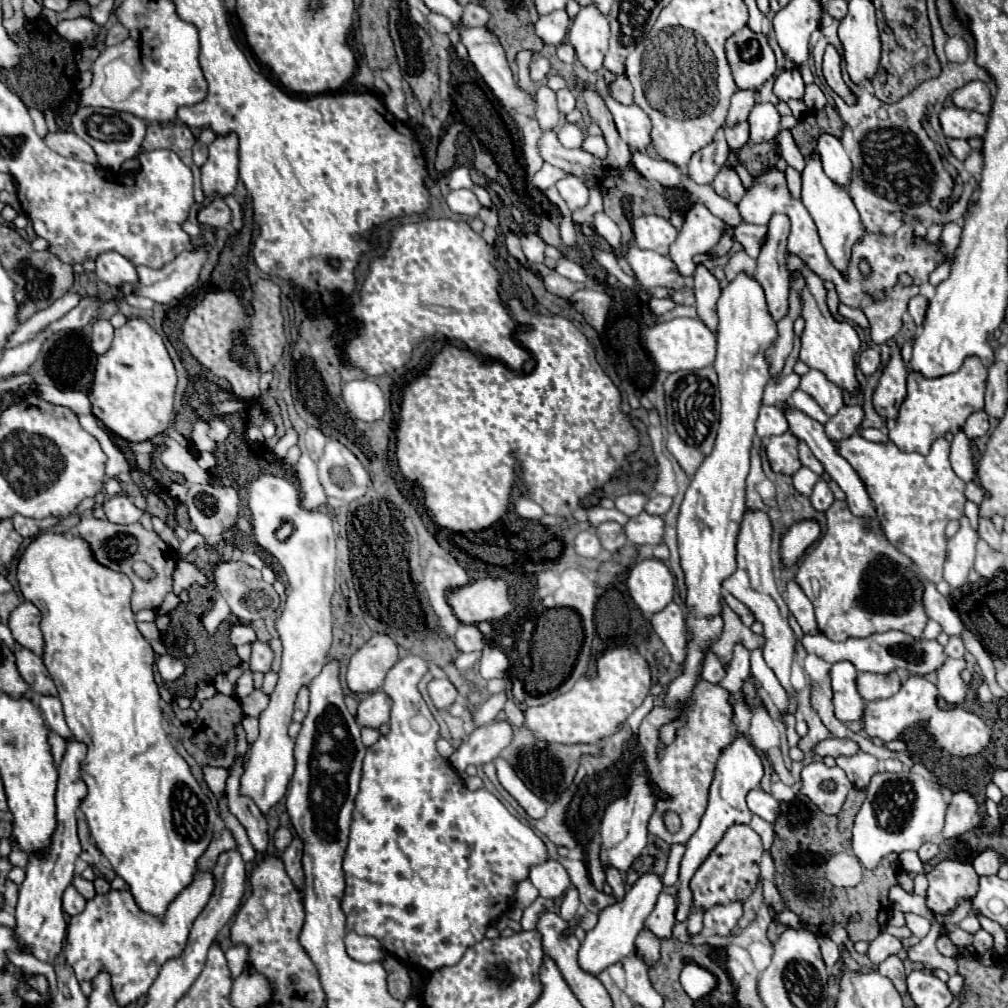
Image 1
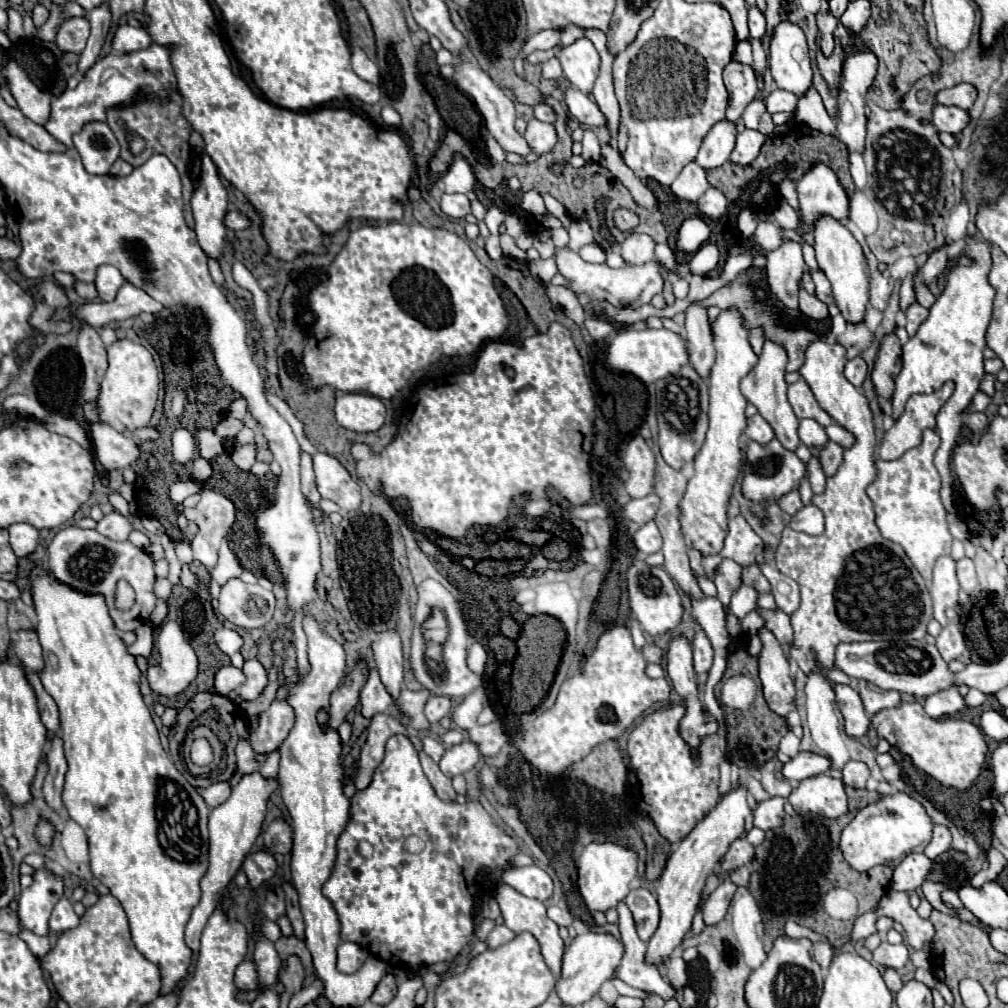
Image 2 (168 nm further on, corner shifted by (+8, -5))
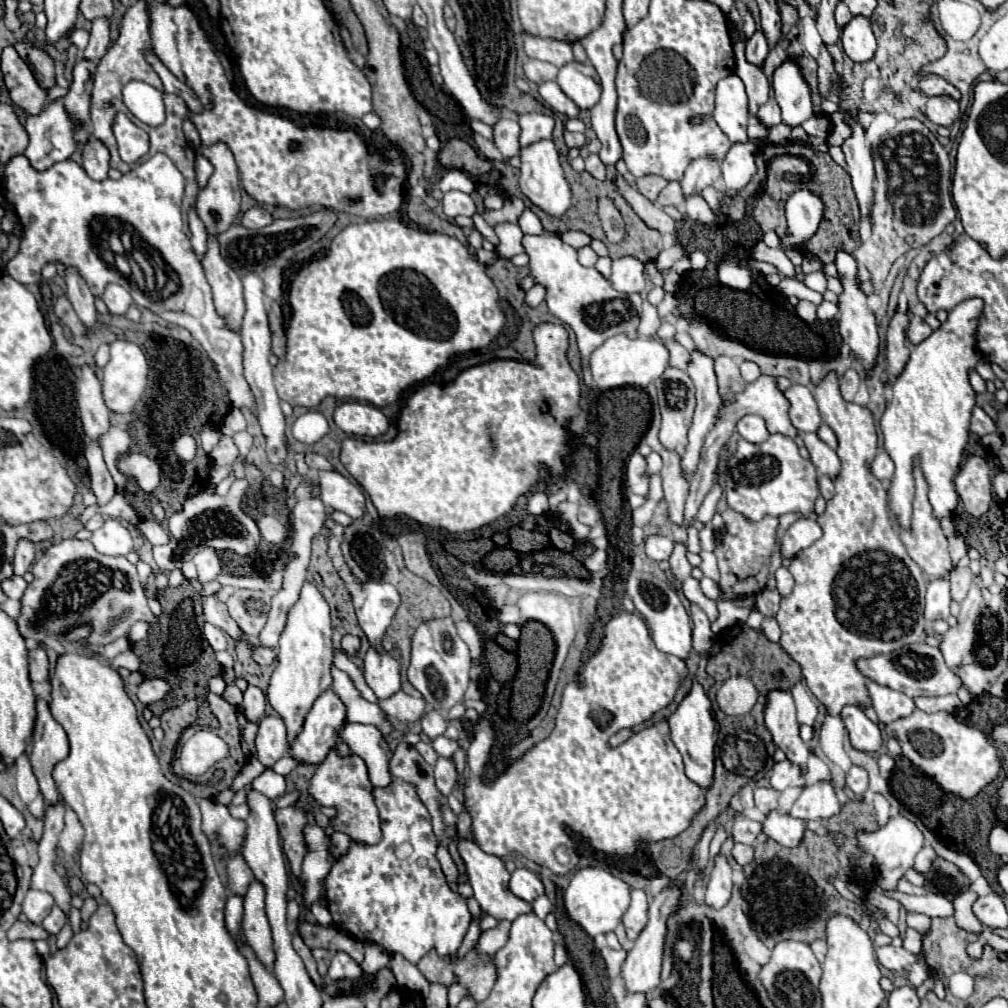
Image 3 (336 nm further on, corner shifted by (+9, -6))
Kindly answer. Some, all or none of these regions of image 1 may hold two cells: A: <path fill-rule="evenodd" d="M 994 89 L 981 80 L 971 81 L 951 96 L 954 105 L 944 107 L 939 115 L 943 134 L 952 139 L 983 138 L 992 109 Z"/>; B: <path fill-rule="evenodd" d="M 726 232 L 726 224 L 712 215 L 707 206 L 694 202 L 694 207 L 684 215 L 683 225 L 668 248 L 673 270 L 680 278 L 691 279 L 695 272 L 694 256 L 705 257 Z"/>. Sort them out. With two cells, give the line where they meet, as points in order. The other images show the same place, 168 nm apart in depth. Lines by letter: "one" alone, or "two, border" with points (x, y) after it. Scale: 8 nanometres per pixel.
A: two, border (954, 105), (976, 110), (987, 116)
B: one

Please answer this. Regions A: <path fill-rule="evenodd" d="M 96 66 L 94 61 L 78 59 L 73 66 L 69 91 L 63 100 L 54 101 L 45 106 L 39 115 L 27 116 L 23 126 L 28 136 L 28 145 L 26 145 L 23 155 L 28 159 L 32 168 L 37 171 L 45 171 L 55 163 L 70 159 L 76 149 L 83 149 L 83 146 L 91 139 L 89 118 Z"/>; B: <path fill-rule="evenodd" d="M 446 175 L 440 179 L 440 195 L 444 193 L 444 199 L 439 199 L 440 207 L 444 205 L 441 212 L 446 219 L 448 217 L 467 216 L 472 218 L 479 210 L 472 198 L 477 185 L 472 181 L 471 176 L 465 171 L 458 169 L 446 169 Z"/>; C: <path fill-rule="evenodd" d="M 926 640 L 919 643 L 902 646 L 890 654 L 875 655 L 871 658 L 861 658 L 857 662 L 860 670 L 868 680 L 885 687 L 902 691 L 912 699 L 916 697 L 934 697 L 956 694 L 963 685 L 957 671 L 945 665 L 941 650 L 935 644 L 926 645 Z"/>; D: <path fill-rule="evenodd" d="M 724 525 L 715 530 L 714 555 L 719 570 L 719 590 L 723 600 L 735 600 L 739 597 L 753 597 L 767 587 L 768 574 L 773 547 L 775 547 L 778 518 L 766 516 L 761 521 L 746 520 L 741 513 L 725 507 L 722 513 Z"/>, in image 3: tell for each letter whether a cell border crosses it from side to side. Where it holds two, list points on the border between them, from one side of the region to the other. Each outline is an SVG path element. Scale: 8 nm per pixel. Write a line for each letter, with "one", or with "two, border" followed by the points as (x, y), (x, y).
A: two, border (63, 100), (62, 104), (65, 112), (75, 124), (72, 130), (72, 137), (77, 148)
B: two, border (444, 193), (448, 190), (456, 189), (473, 195)
C: one
D: one

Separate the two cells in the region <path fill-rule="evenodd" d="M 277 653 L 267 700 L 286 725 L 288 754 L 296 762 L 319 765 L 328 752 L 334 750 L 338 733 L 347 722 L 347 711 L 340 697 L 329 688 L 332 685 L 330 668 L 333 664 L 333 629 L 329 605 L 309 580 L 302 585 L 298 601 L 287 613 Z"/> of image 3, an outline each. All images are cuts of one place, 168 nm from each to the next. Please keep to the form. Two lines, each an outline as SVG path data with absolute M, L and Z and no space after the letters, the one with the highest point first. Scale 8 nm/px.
M309 580L302 585L298 601L287 613L277 653L278 658L267 689L267 700L284 720L288 742L291 742L298 736L314 701L332 685L330 668L333 664L333 629L330 609L322 593Z
M327 689L324 693L317 697L308 714L304 719L304 723L294 738L294 741L289 742L289 752L296 762L306 763L306 765L319 765L324 761L326 755L331 750L334 750L338 733L344 726L346 719L346 706L334 691Z

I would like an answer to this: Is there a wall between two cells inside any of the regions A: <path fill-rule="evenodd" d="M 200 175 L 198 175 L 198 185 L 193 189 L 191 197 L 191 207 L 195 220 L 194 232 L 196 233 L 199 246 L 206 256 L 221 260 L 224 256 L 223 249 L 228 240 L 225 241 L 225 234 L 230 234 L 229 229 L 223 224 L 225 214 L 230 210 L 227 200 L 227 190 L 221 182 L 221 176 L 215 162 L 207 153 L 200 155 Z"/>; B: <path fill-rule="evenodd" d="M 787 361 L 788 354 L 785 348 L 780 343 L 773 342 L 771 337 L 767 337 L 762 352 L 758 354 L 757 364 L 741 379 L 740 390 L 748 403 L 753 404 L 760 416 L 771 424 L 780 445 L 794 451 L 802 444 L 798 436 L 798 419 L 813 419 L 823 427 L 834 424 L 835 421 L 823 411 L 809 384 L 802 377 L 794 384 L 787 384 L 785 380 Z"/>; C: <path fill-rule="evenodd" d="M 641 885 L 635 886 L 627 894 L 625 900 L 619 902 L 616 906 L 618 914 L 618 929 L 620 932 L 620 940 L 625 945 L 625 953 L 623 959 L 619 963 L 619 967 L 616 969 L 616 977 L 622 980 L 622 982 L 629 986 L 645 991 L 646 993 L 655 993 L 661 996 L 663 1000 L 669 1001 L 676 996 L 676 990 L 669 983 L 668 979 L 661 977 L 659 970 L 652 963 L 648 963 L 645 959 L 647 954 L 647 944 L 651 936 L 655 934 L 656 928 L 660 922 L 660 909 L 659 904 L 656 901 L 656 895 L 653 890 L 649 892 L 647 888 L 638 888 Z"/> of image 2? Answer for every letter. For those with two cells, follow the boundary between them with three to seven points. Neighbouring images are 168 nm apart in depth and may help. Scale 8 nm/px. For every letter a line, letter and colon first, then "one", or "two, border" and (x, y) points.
A: one
B: two, border (788, 385), (786, 398), (792, 411), (798, 418)
C: two, border (624, 901), (633, 918), (636, 934), (645, 942)

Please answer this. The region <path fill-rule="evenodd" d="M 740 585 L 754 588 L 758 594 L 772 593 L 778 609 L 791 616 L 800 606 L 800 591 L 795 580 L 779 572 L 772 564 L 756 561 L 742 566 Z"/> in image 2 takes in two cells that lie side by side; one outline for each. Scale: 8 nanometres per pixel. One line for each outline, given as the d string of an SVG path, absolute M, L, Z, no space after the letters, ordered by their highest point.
M760 562L748 564L747 566L742 566L740 585L750 586L754 588L758 594L772 593L771 586L763 575L763 571L760 568Z
M760 562L760 568L771 586L778 609L791 616L791 613L795 612L800 606L799 586L795 583L795 580L779 572L774 563Z

